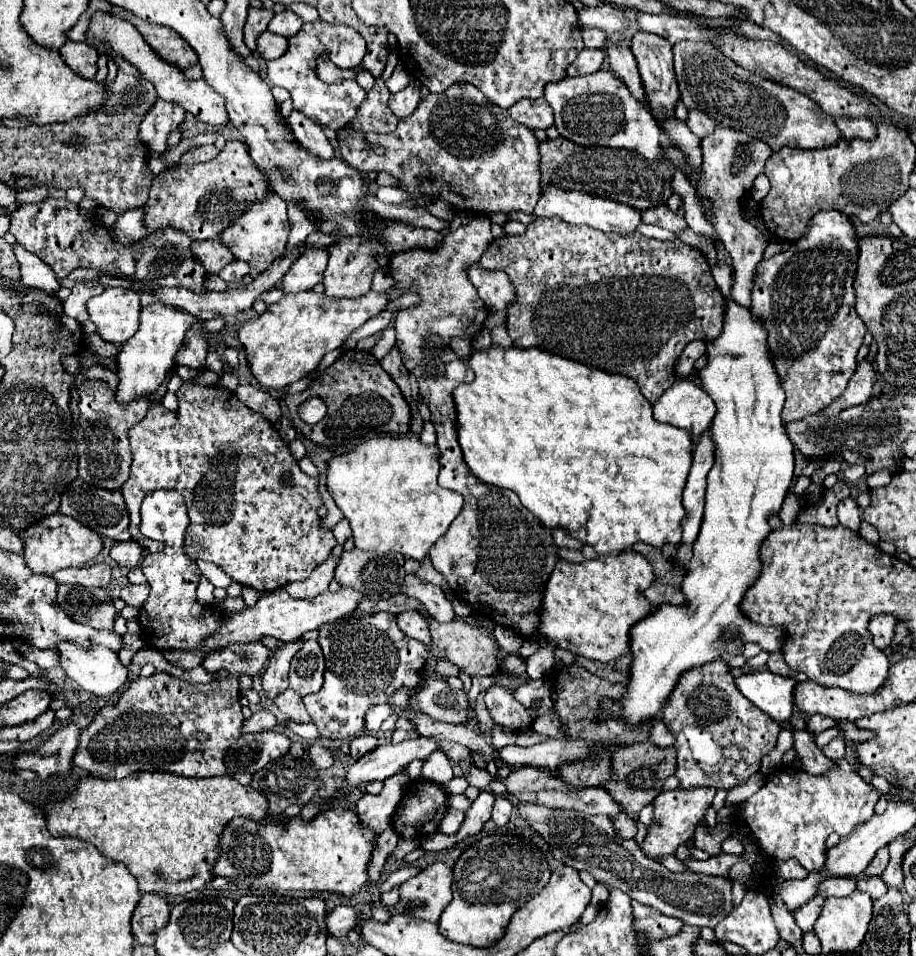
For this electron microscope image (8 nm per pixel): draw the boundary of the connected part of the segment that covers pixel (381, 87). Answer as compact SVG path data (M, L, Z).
M376 77L374 87L368 91L366 99L362 101L356 117L348 123L360 131L376 131L376 133L392 133L398 125L398 117L388 107L390 91L382 77Z

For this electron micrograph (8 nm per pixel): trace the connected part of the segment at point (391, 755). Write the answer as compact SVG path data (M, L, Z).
M418 735L416 739L406 739L402 743L392 743L380 739L378 747L358 759L348 771L348 787L360 787L366 781L388 779L394 773L408 767L414 759L428 759L430 753L438 749L438 739Z

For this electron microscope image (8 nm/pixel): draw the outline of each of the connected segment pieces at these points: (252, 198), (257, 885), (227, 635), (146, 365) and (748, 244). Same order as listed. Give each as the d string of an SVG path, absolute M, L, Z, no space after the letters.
M228 141L222 153L218 153L212 161L198 165L174 165L174 169L170 167L158 173L144 205L144 223L148 231L172 225L190 235L194 241L216 239L222 229L228 229L236 217L240 217L240 213L244 213L250 205L264 201L270 193L274 193L274 189L270 181L266 181L266 173L254 165L244 141Z
M326 809L314 817L314 821L302 821L298 815L284 821L254 821L248 817L232 819L224 833L220 833L218 853L212 873L226 877L236 887L248 889L276 889L276 891L330 891L340 893L344 897L352 897L360 891L360 887L368 881L366 865L372 857L374 847L374 833L362 827L358 815L352 809Z
M278 589L274 593L264 593L254 607L248 607L242 613L226 613L226 621L218 629L218 633L206 641L204 649L218 649L226 647L228 643L248 643L248 641L258 641L264 635L270 635L278 641L290 643L300 639L306 631L318 629L320 625L328 621L338 621L346 615L352 615L358 609L360 599L364 597L362 591L356 589L340 589L336 593L326 591L320 593L314 599L292 599L286 589Z
M154 303L150 307L144 307L140 313L140 329L136 335L126 341L116 355L116 375L120 379L116 389L116 401L120 405L130 405L130 401L138 401L142 397L152 395L166 379L166 375L174 367L174 355L178 347L182 345L182 339L186 331L198 323L198 317L178 313L172 307L166 307L162 303Z
M718 125L718 129L714 129L710 137L702 139L702 151L704 151L704 165L696 187L702 197L708 197L712 201L710 221L714 223L720 241L724 243L728 255L732 257L732 269L734 269L732 301L748 309L752 301L750 293L754 287L756 265L762 261L762 253L768 247L768 239L754 225L742 219L740 201L752 191L754 179L760 173L764 173L764 163L772 155L772 149L764 141L754 143L754 139L746 137L746 133L724 129L722 125Z

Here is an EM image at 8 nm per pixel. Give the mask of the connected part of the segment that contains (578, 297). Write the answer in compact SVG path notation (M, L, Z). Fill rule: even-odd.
M550 217L550 219L534 219L528 227L526 227L526 233L524 235L504 235L504 237L498 237L490 243L490 247L486 249L486 253L482 255L480 259L480 265L484 269L490 269L490 271L504 271L512 285L514 285L514 293L518 297L518 301L514 301L514 305L508 305L506 309L506 329L508 329L508 335L512 337L514 341L514 347L538 347L546 353L552 353L552 355L562 355L566 359L572 359L572 361L578 361L578 363L584 363L588 367L594 367L594 369L602 369L602 371L608 371L608 373L620 373L620 375L628 375L632 379L638 381L640 385L640 391L642 395L654 403L658 401L658 397L670 387L674 385L676 381L676 375L674 375L674 365L682 353L682 349L694 341L694 339L700 339L704 343L710 343L714 341L720 333L722 333L722 325L724 325L724 313L726 313L726 299L724 295L718 291L716 287L716 281L710 273L710 267L704 259L704 255L682 243L682 241L660 241L660 239L648 239L640 233L636 235L628 235L628 237L618 237L614 233L598 233L596 229L592 227L586 227L586 225L570 225L566 221L562 221L560 217Z

